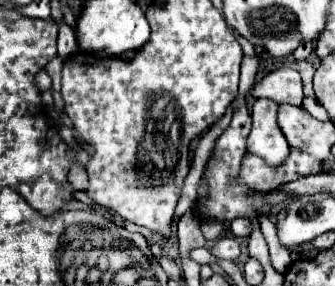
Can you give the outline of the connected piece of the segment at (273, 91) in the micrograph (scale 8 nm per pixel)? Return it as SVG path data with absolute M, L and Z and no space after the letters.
M278 68L270 72L254 86L250 94L254 94L256 98L270 98L270 100L286 102L294 106L300 106L304 100L300 74L292 68Z

